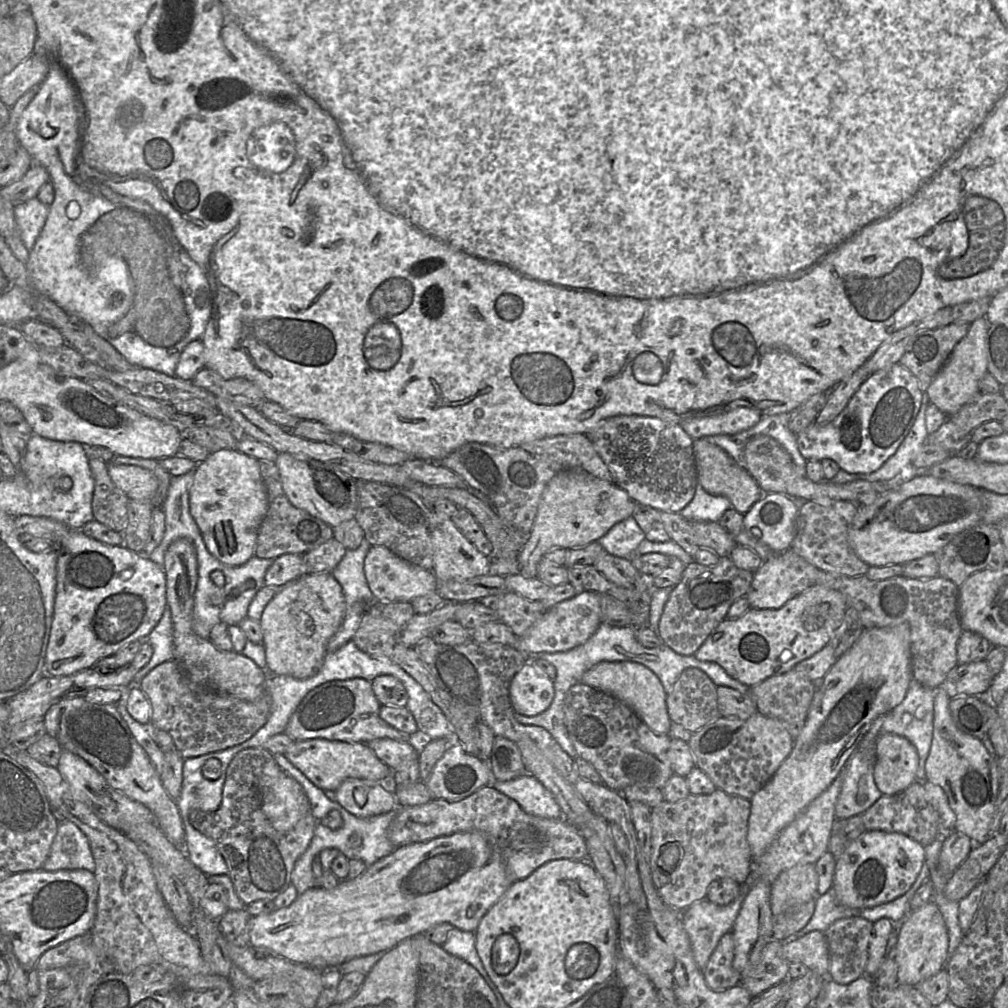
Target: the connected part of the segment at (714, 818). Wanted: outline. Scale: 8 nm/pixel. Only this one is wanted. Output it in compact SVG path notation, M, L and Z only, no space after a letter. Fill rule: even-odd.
M716 788L711 794L693 795L677 802L663 800L651 809L650 869L652 882L663 901L682 911L695 901L705 899L708 886L716 879L731 878L739 884L750 880L752 854L747 841L750 799Z

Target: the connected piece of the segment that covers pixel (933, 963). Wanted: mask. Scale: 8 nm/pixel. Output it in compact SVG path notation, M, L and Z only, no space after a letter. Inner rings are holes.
M934 901L911 910L900 924L897 934L895 960L898 966L897 983L916 986L946 967L949 936L942 913Z

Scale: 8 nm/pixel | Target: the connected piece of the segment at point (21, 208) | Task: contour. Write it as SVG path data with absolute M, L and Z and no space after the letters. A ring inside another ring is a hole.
M37 197L14 206L19 235L28 251L32 251L45 224L49 207Z

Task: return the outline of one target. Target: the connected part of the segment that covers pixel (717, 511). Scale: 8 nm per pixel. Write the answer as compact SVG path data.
M697 483L692 500L679 513L689 522L718 522L725 511L732 508L731 502L724 496L712 495Z

